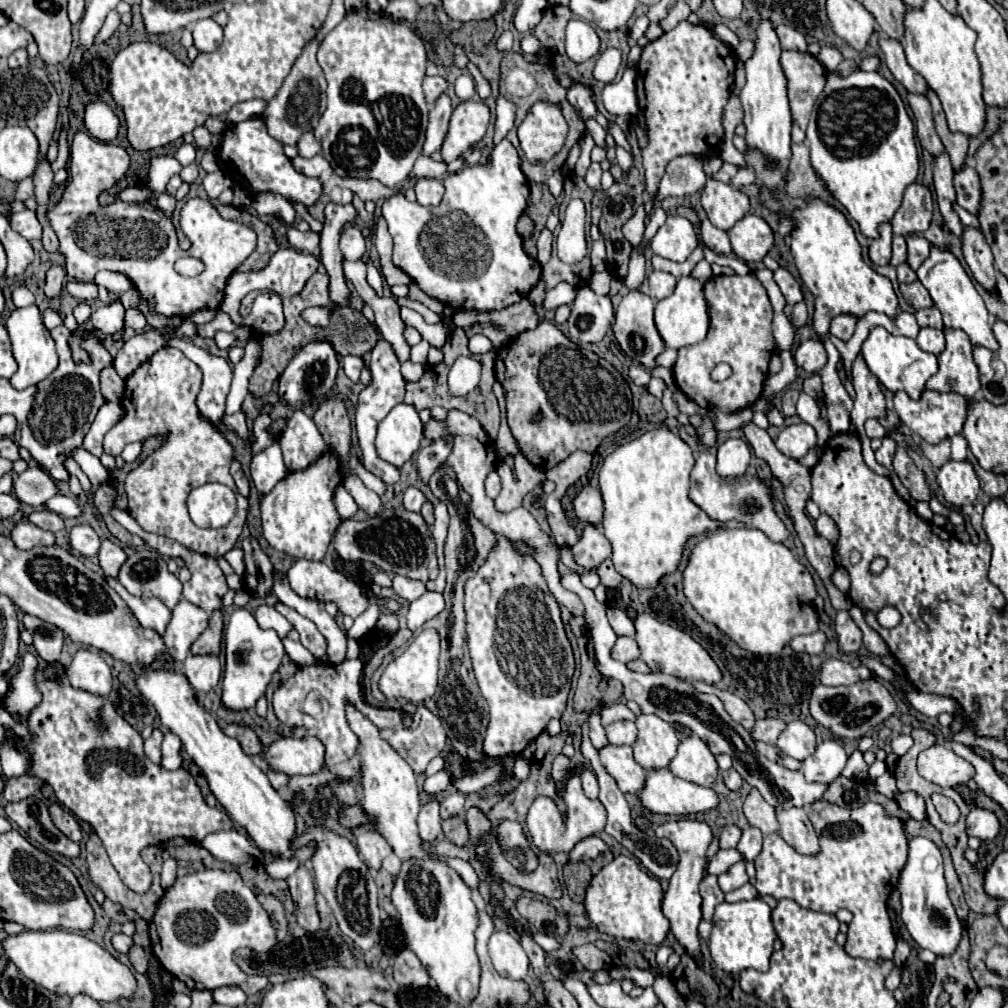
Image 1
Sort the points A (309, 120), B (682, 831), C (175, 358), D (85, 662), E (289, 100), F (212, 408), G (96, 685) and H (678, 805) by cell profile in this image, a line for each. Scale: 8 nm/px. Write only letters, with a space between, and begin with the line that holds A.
A E
B
C
D G
F
H

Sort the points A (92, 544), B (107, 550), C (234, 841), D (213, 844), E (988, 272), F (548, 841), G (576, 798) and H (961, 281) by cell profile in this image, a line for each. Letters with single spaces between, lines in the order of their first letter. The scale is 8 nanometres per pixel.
A
B
C D
E
F G
H

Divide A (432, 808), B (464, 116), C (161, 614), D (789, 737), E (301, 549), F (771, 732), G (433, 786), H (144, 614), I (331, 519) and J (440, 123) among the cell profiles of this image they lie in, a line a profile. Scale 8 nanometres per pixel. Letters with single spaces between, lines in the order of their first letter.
A
B
C H
D
E I
F
G
J

